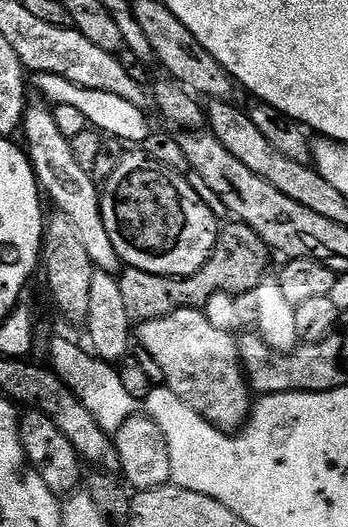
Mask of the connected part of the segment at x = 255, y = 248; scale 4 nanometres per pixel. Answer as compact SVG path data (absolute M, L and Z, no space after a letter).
M240 221L230 222L230 227L220 232L217 244L211 253L211 257L194 275L178 277L176 275L156 275L147 273L143 269L125 267L120 272L117 284L119 294L123 296L123 305L127 309L130 320L137 323L146 323L159 317L167 317L175 313L181 307L204 308L205 302L216 291L222 291L225 295L236 297L256 291L261 280L266 278L269 267L270 248L266 247L260 237Z

